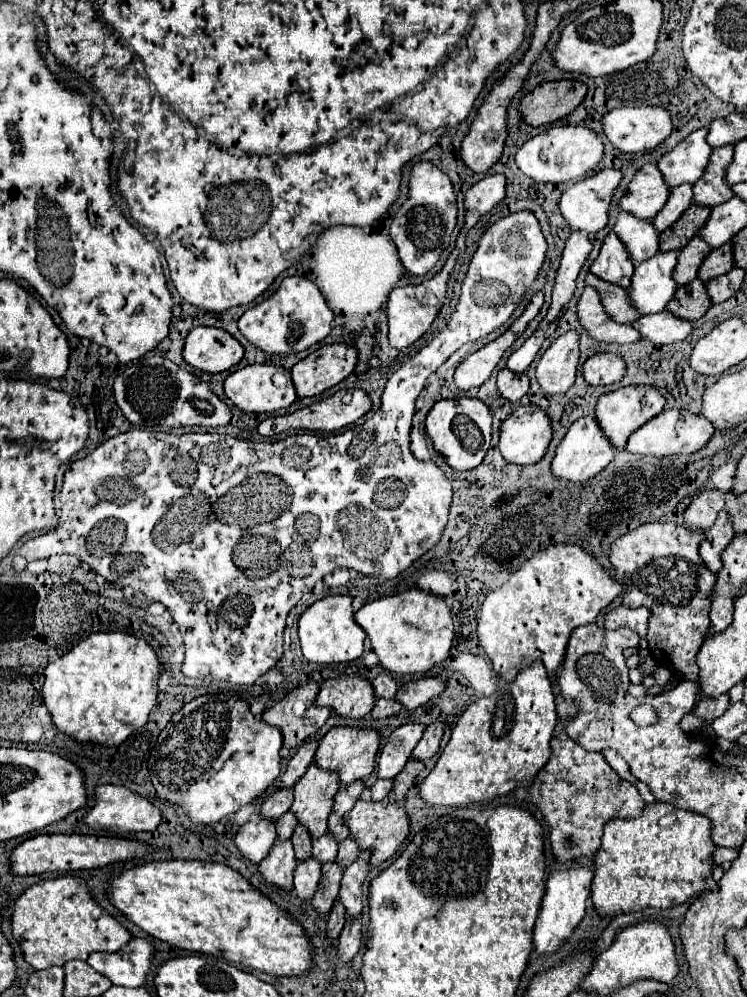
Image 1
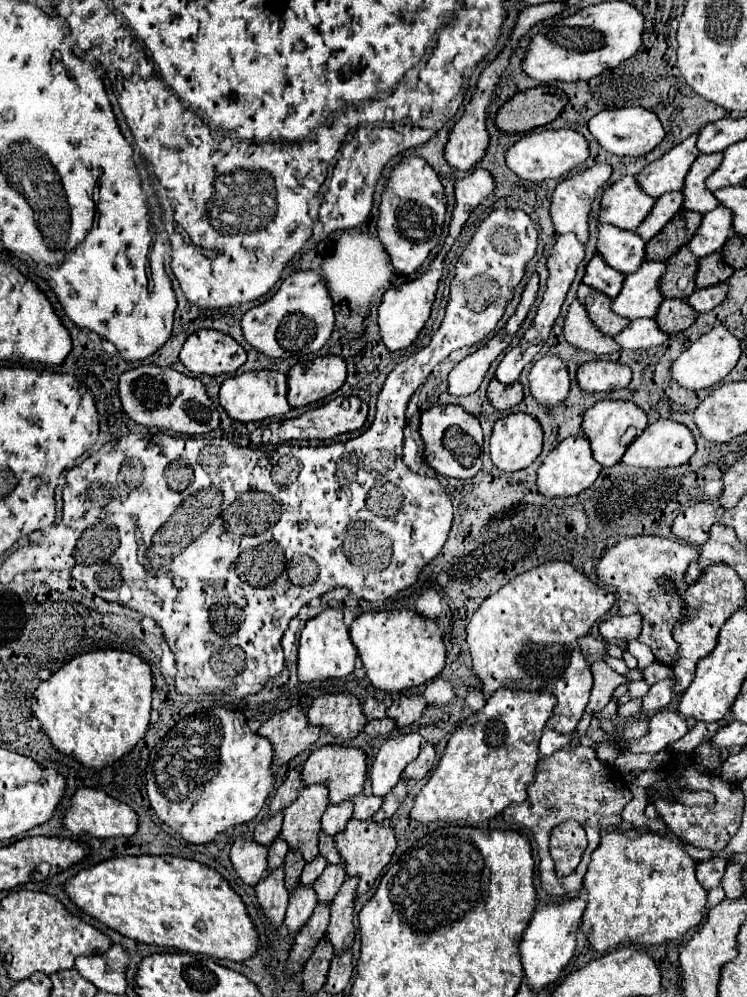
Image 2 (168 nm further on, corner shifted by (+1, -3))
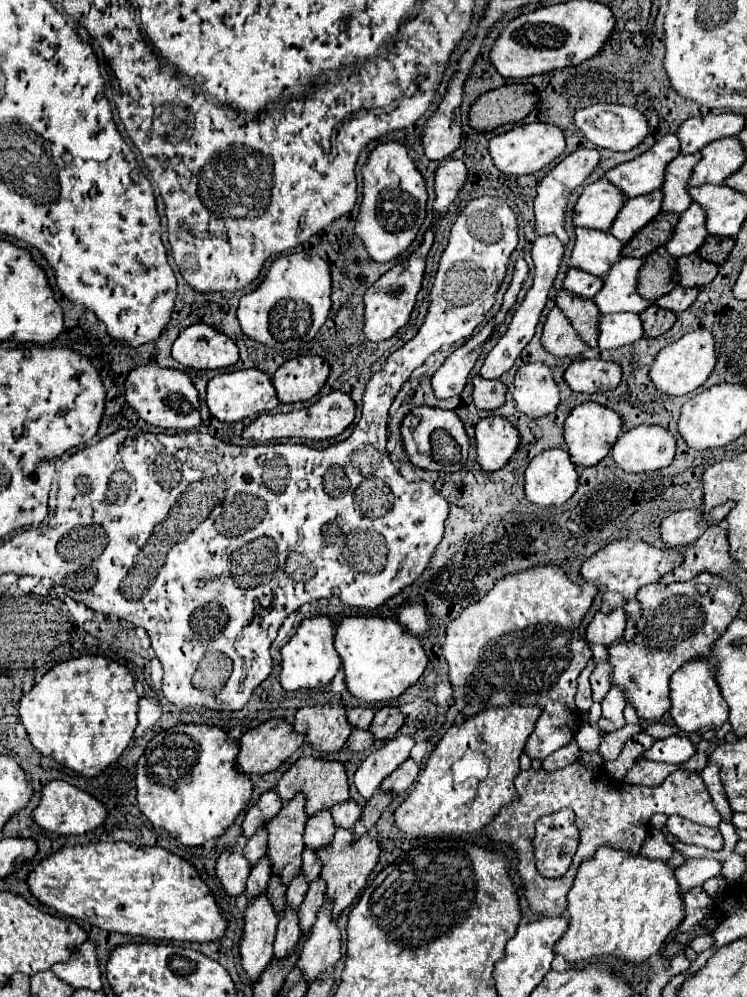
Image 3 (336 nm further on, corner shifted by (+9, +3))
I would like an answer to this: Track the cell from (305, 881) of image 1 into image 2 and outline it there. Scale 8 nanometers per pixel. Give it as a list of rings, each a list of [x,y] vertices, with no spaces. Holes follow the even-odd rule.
[[[297,886],[291,892],[289,898],[289,906],[287,906],[287,914],[285,914],[285,926],[291,934],[297,934],[299,928],[303,928],[303,924],[309,920],[311,912],[317,906],[317,896],[311,888],[305,886]]]

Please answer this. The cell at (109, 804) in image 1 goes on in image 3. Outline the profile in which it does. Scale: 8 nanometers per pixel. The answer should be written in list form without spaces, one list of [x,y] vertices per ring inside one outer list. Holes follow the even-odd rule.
[[[53,780],[43,788],[43,796],[41,796],[39,806],[33,812],[33,820],[41,828],[57,832],[57,834],[85,834],[85,832],[91,832],[97,826],[101,826],[107,820],[107,814],[109,814],[107,808],[91,794],[87,794],[63,780]]]

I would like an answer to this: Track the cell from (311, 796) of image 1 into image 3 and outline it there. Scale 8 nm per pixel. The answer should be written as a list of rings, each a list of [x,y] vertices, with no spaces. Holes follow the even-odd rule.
[[[299,792],[295,794],[293,800],[287,800],[283,804],[283,808],[279,810],[279,814],[267,822],[267,832],[269,832],[269,844],[267,844],[267,856],[273,864],[273,872],[279,874],[283,878],[285,884],[291,882],[291,878],[295,874],[301,872],[301,852],[303,852],[303,828],[307,822],[307,814],[305,814],[305,794]]]

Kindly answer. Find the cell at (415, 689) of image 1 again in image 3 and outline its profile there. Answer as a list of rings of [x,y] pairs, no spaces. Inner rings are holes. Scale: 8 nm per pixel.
[[[383,706],[383,708],[377,710],[369,728],[375,734],[375,740],[383,742],[383,740],[393,738],[397,734],[397,730],[403,726],[403,722],[405,722],[405,716],[401,714],[399,708]]]

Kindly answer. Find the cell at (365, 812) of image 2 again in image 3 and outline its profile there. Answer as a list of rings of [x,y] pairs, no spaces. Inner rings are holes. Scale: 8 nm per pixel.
[[[345,800],[345,802],[339,802],[331,808],[331,814],[333,814],[333,820],[335,820],[335,826],[341,826],[341,828],[347,828],[347,830],[353,830],[355,822],[359,820],[361,816],[361,806],[355,802],[355,800]]]

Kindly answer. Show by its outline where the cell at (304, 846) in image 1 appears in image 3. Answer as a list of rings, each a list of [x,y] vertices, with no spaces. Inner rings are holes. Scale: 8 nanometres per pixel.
[[[273,874],[271,880],[269,880],[269,886],[267,886],[267,896],[269,896],[277,914],[281,914],[283,908],[285,908],[285,902],[287,902],[285,900],[285,890],[287,890],[287,884],[279,878],[279,874]]]

